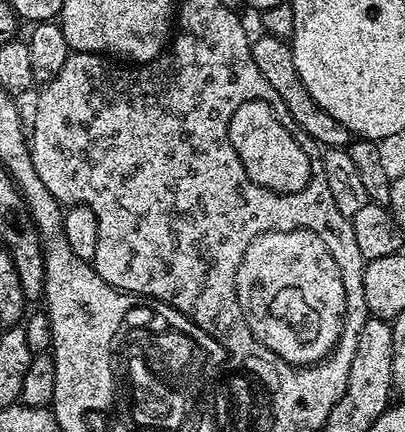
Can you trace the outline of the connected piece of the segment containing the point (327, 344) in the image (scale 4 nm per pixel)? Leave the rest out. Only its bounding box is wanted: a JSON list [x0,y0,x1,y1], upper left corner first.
[235,228,346,368]

